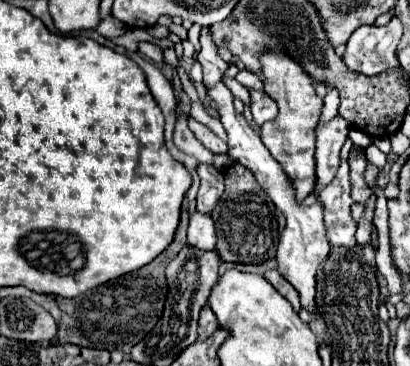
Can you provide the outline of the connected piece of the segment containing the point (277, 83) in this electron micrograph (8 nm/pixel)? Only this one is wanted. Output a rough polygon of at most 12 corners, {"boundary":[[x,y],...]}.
{"boundary":[[284,54],[262,56],[264,90],[278,116],[262,142],[294,180],[314,190],[322,100]]}

